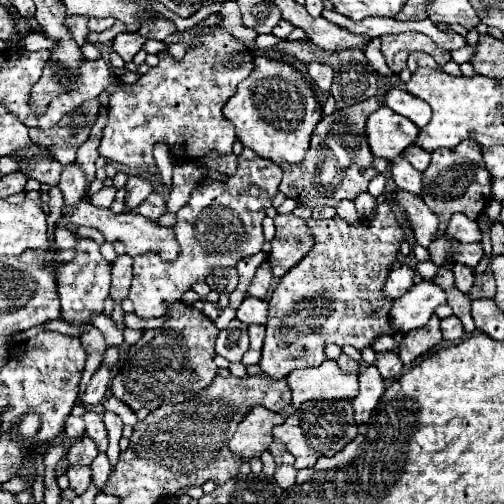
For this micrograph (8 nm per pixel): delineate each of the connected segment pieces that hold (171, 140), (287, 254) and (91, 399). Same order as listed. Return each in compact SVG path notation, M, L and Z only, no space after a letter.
M216 26L182 60L174 60L168 52L158 54L158 58L160 64L140 76L130 90L116 86L110 92L108 120L102 130L98 154L130 168L146 168L150 174L158 174L154 162L154 144L158 142L170 148L176 162L196 162L210 150L230 154L236 134L232 124L224 120L222 106L236 94L238 82L246 80L254 68L246 44Z
M278 214L274 218L274 224L276 224L276 236L272 240L272 250L270 250L268 262L272 266L274 276L282 278L290 268L294 268L310 252L310 248L314 246L314 238L310 242L310 228L308 228L306 220L296 218L294 214Z
M100 366L100 368L96 370L96 374L92 376L92 380L88 382L84 394L80 396L80 402L82 402L82 404L98 404L98 402L102 402L104 396L106 396L106 390L108 390L110 380L112 380L110 368Z

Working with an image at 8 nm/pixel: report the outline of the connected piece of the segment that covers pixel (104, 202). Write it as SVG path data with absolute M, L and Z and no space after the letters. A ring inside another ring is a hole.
M114 186L98 190L96 192L96 206L110 206L114 202L114 194L116 194L116 188Z

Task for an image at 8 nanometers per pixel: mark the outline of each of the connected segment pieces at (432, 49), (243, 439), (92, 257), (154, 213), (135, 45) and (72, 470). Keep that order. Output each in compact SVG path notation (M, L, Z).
M404 32L404 34L386 34L382 36L382 46L380 46L386 64L394 74L406 70L406 58L410 52L426 52L432 54L432 58L444 66L448 62L448 54L442 54L442 48L438 48L428 36L418 34L418 32Z
M256 406L246 416L246 420L238 424L238 430L230 440L230 450L242 456L244 460L250 460L254 456L260 458L272 442L272 428L280 422L284 422L284 416L262 406Z
M80 238L76 242L78 256L68 264L52 264L54 276L58 280L58 294L62 302L62 320L72 326L90 324L92 316L104 312L104 302L110 292L110 264L102 258L98 244L90 238Z
M152 192L152 194L136 208L136 212L142 214L142 216L146 216L146 218L150 218L152 222L158 222L160 216L164 216L164 212L166 212L166 202L164 202L164 198L162 198L160 194L154 194L154 192Z
M124 32L124 34L118 34L112 42L112 48L122 56L124 62L132 62L132 58L142 50L146 38L140 36L138 32Z
M70 466L66 476L68 476L70 488L74 490L76 496L80 496L88 490L88 486L90 486L90 468L88 466Z

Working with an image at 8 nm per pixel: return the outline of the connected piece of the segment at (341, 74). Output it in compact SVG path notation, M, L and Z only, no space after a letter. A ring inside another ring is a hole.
M284 40L276 46L278 50L284 50L288 54L292 54L294 58L298 58L300 62L308 64L308 62L320 62L320 64L326 64L334 70L334 82L332 82L332 90L330 94L334 96L336 100L336 110L342 110L342 108L348 108L360 100L366 100L370 96L376 96L378 94L378 78L376 74L372 72L372 66L368 64L366 56L362 52L356 52L356 50L340 50L340 52L324 52L324 50L318 50L312 42L304 40L304 42L290 42L290 40Z

